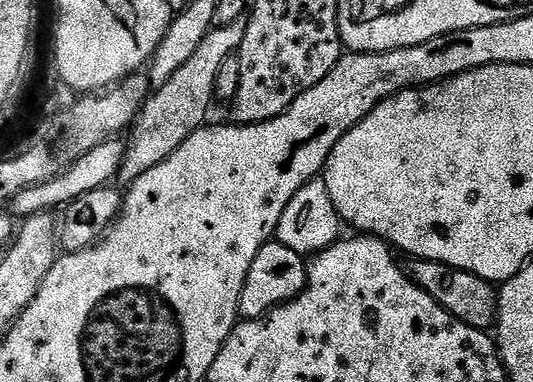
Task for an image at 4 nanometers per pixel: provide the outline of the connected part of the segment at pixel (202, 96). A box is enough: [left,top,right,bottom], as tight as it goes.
[119,19,246,185]

